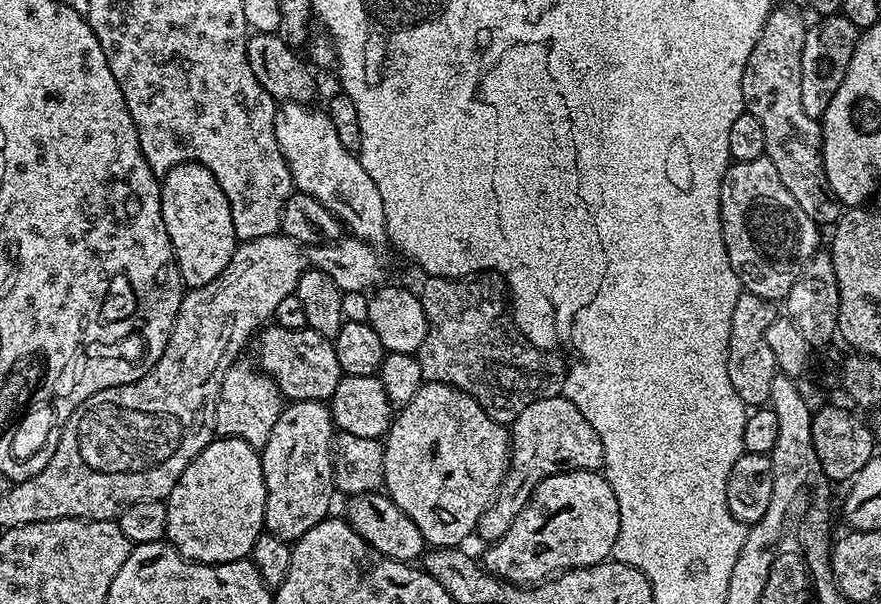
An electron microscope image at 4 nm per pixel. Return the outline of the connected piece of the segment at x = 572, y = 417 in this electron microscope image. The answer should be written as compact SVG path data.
M562 394L554 398L542 398L538 402L530 402L522 414L510 426L510 459L508 473L500 484L491 505L480 515L476 523L478 536L484 542L502 538L506 530L510 530L510 522L527 504L536 485L555 472L569 470L600 470L604 466L604 451L598 434L594 434L594 426L582 418L582 410L574 406Z

